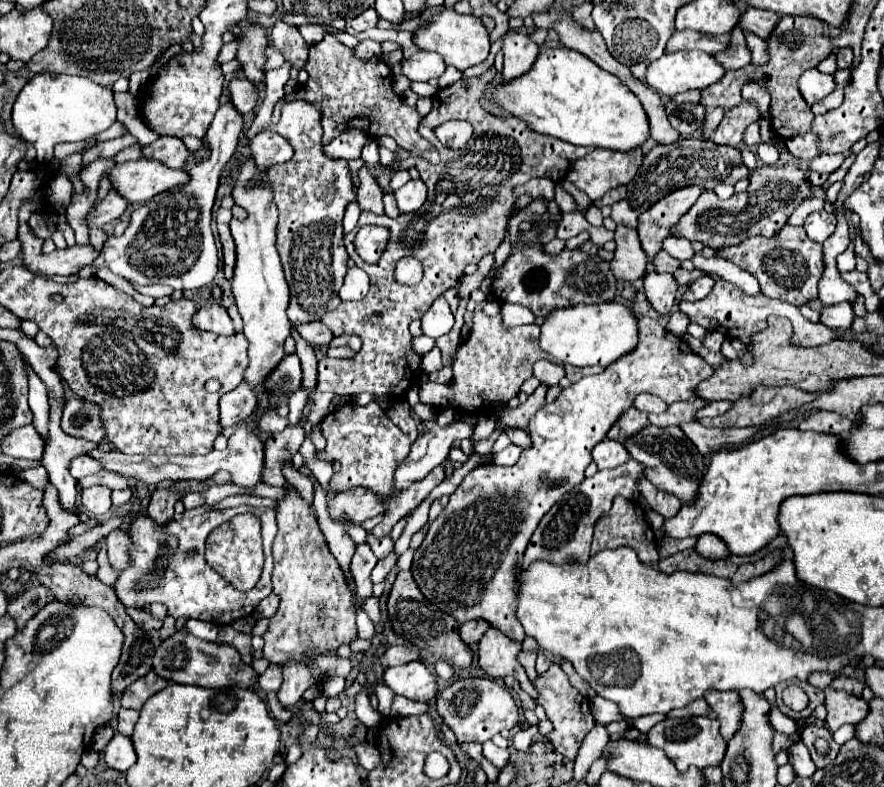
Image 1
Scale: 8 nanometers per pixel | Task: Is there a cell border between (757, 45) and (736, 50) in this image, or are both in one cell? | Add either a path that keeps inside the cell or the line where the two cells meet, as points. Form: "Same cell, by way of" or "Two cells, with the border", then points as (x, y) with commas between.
Two cells, with the border (745, 31), (746, 42), (747, 45), (750, 47), (752, 53), (751, 63)

